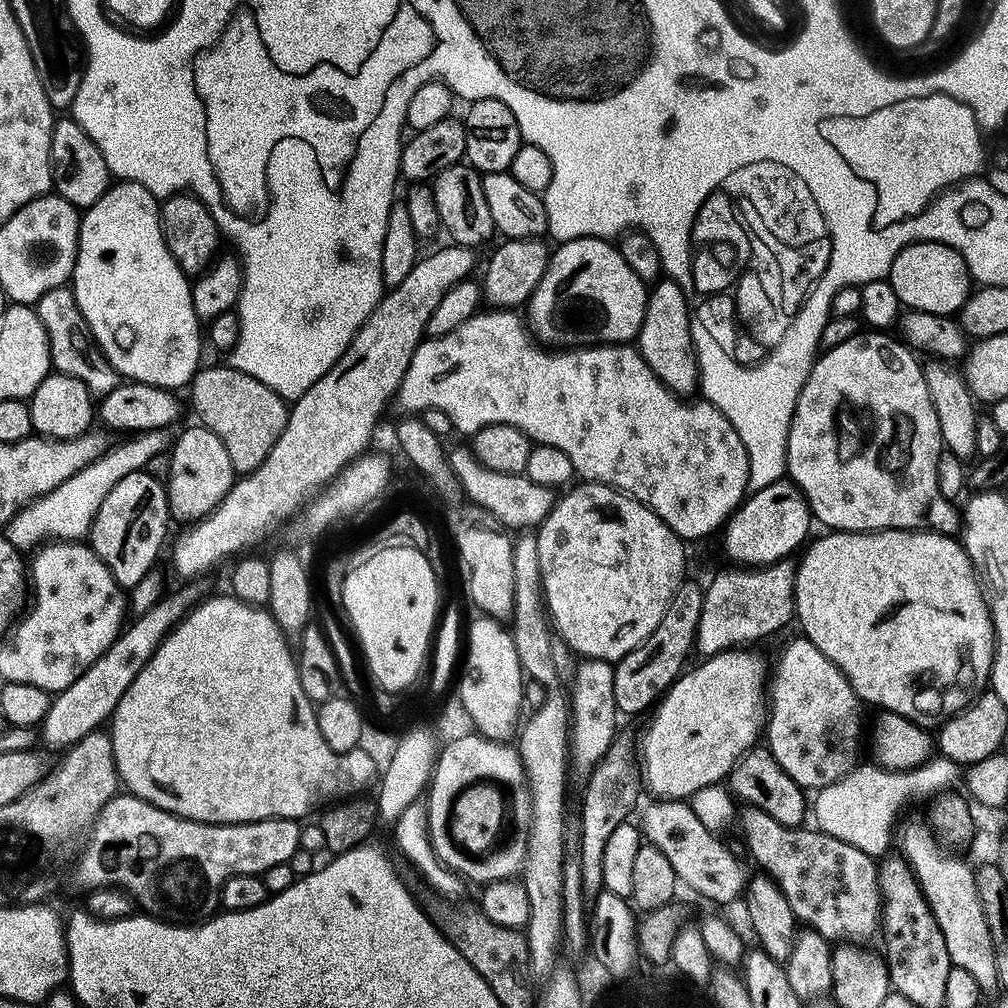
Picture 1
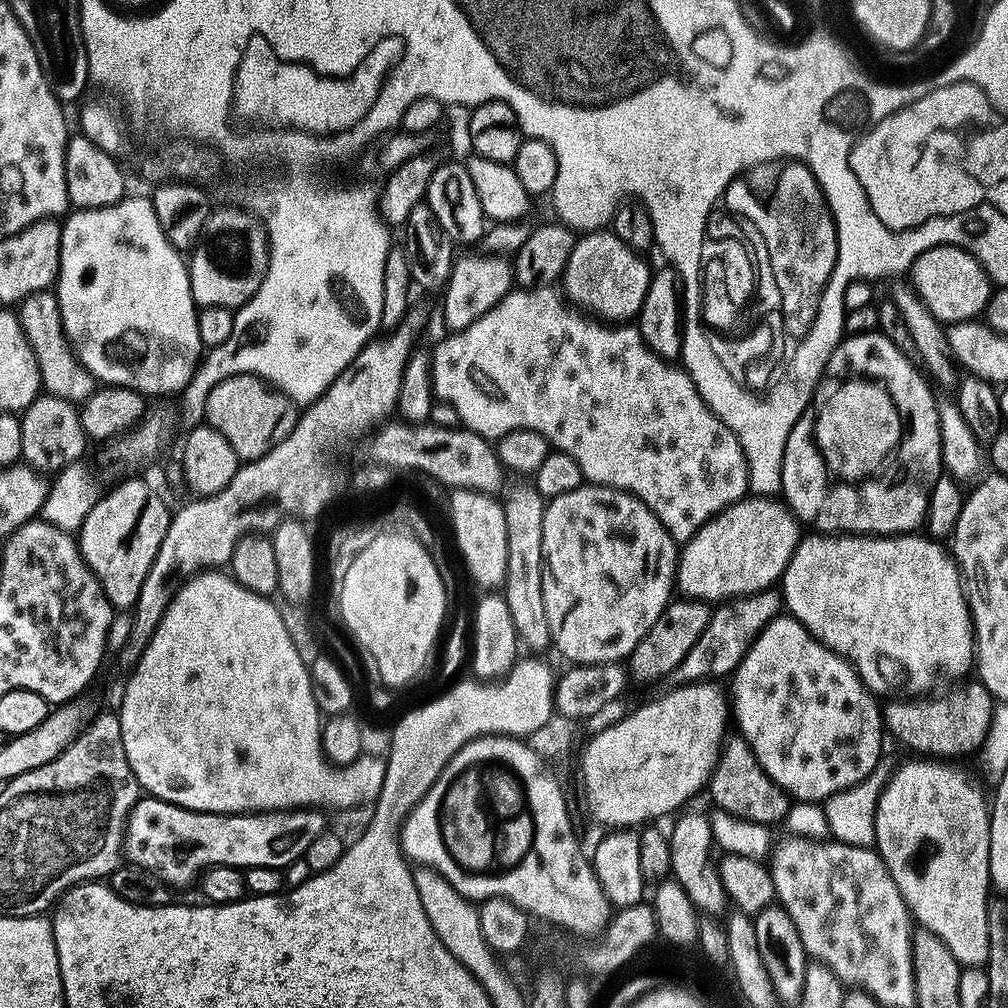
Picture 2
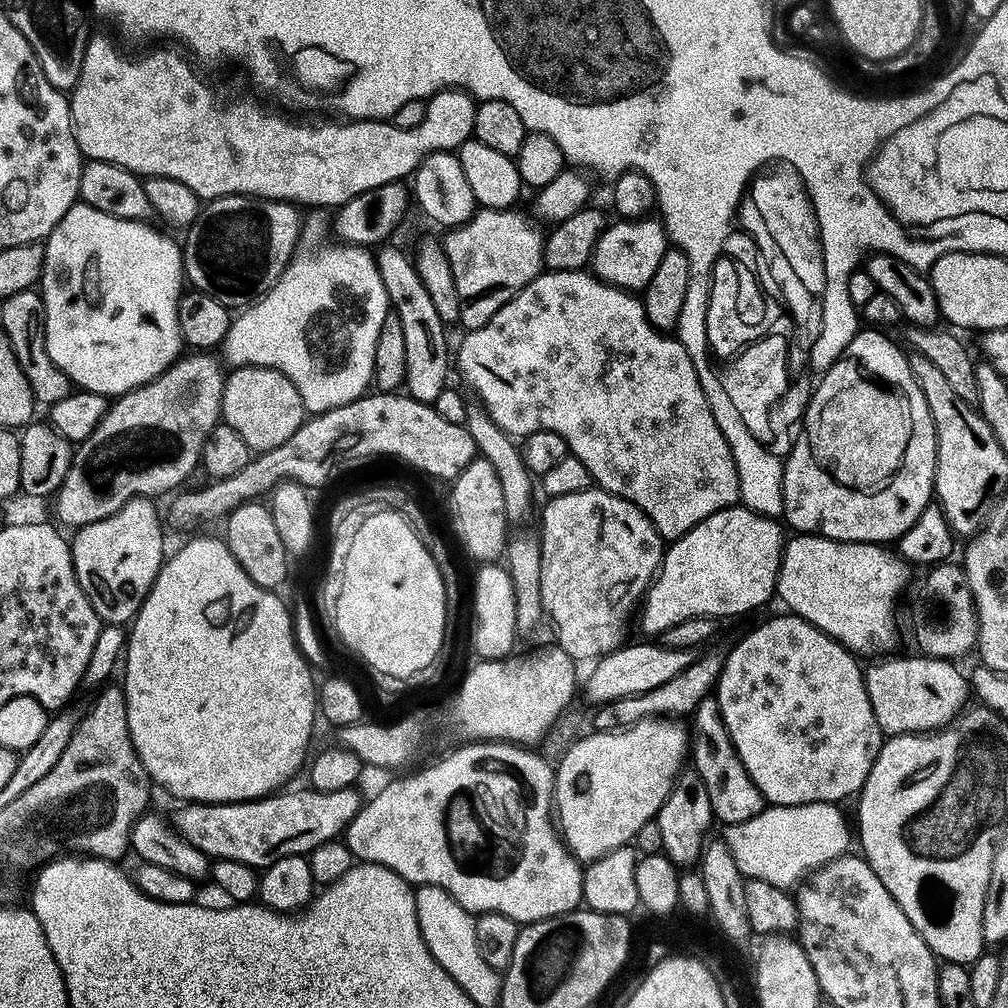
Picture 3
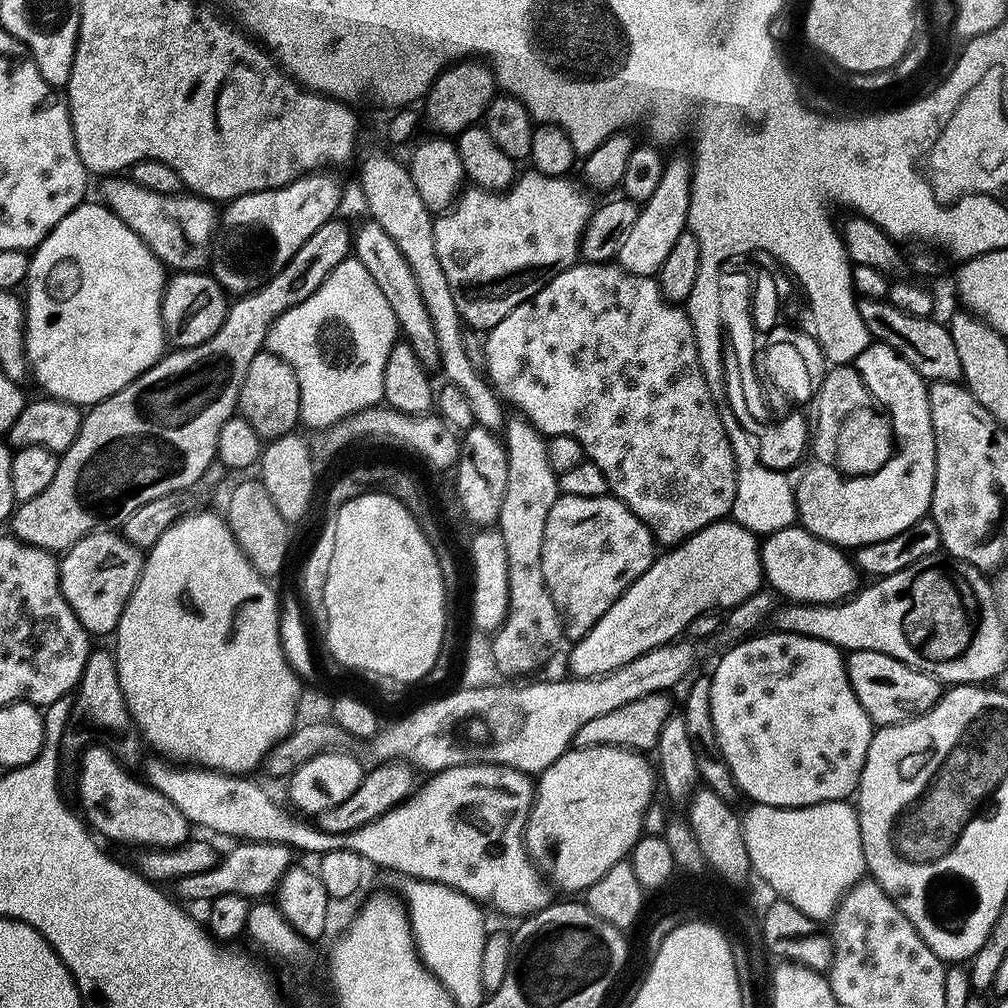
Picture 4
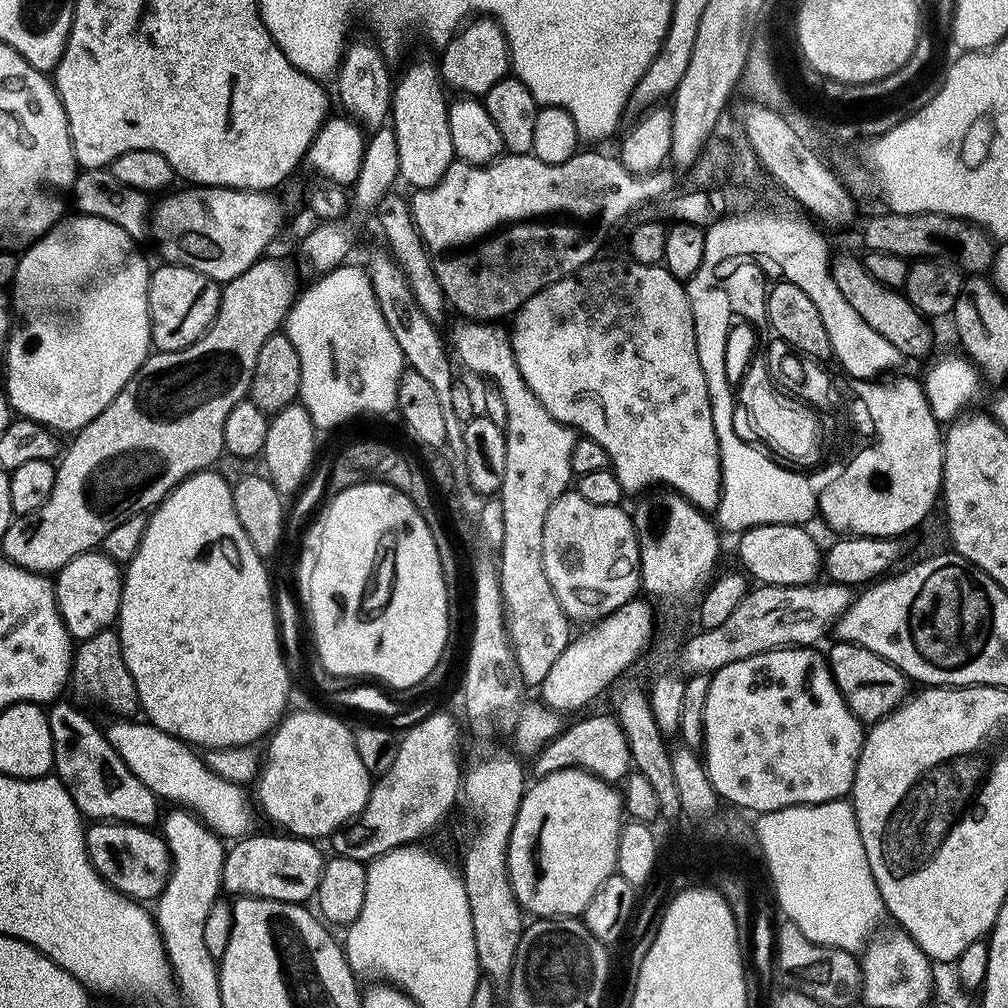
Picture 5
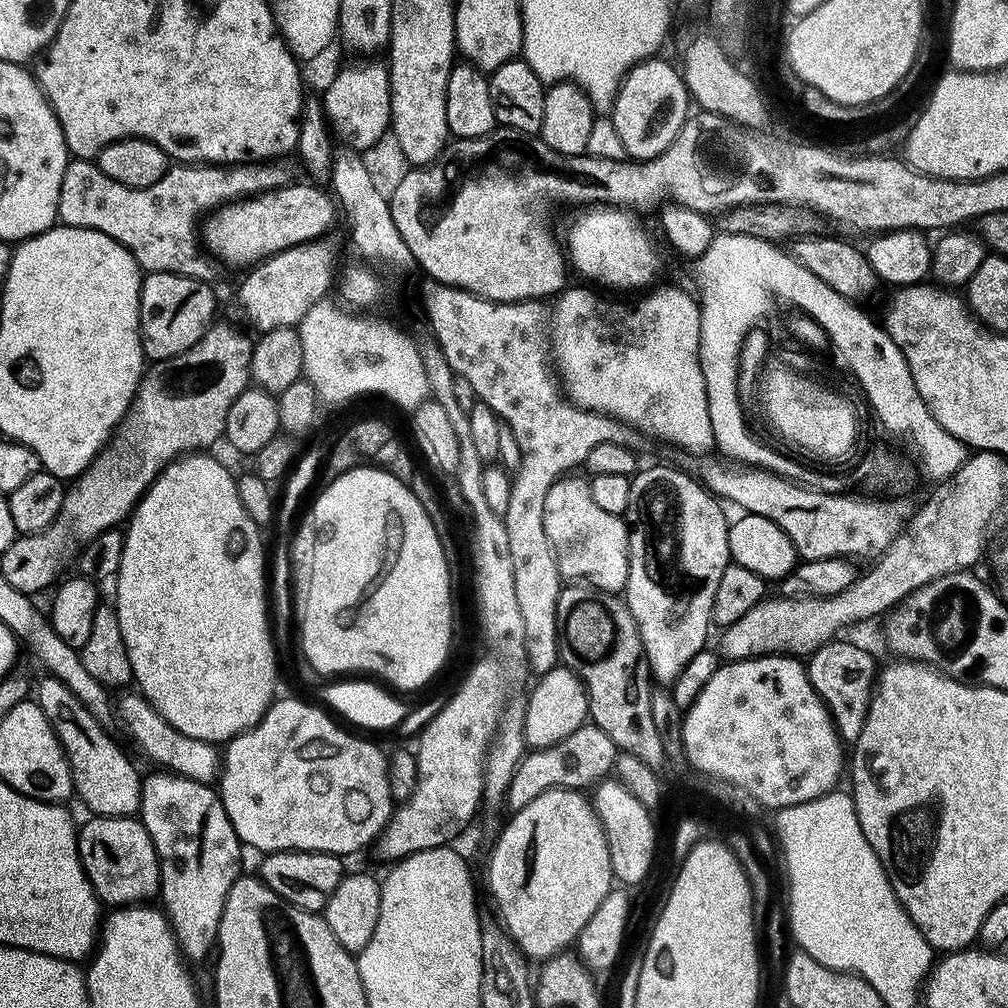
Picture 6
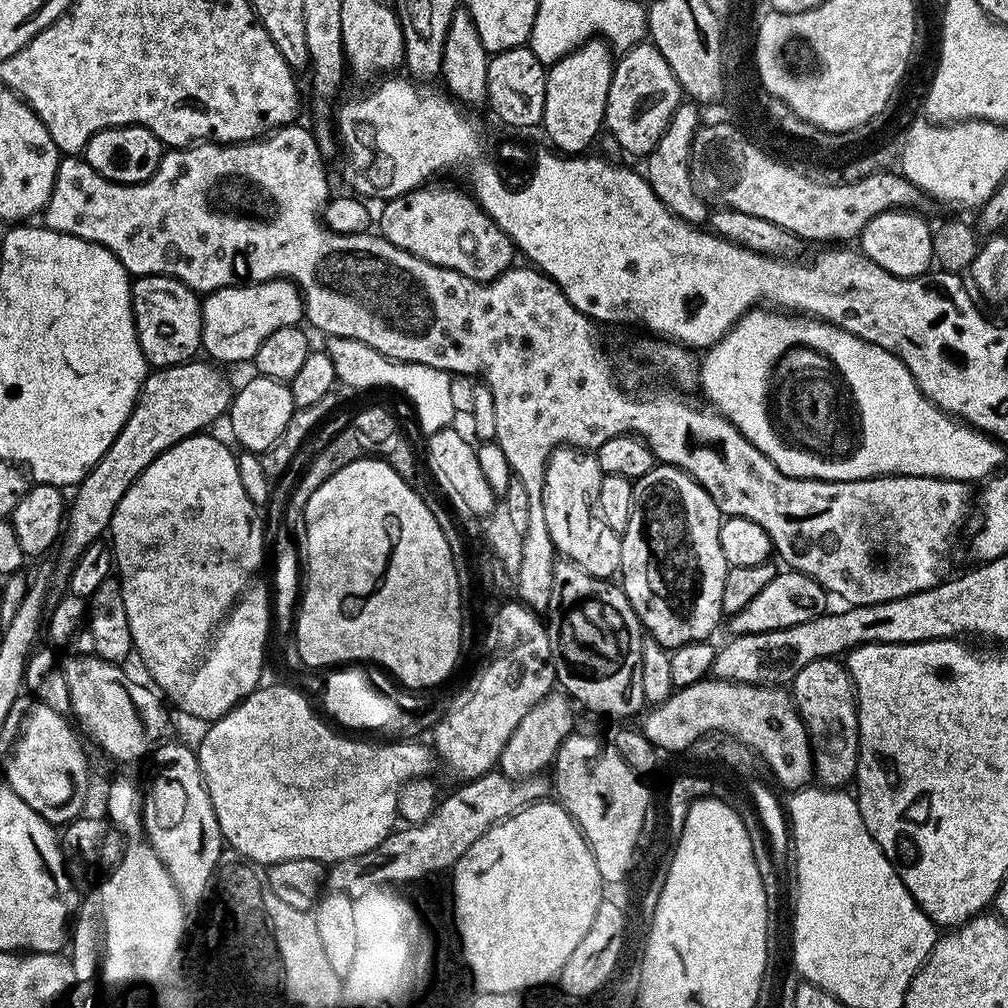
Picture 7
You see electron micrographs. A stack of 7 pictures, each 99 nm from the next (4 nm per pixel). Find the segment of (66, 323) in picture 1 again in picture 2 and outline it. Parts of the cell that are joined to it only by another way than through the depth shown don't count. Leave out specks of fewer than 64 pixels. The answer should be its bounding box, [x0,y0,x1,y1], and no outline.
[18,290,98,405]

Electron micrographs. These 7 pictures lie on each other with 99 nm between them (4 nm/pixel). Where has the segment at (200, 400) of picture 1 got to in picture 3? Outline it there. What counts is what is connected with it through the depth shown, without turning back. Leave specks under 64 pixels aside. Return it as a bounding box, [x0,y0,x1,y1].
[220,364,306,454]

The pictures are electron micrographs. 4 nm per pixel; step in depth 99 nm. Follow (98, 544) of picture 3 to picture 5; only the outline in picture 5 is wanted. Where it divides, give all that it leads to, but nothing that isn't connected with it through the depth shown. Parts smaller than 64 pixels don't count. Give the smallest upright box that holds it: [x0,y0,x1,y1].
[54,551,124,642]

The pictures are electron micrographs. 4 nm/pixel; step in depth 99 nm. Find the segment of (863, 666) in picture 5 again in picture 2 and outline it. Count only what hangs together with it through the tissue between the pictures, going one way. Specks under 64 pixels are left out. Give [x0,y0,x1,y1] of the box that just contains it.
[882,678,994,758]

